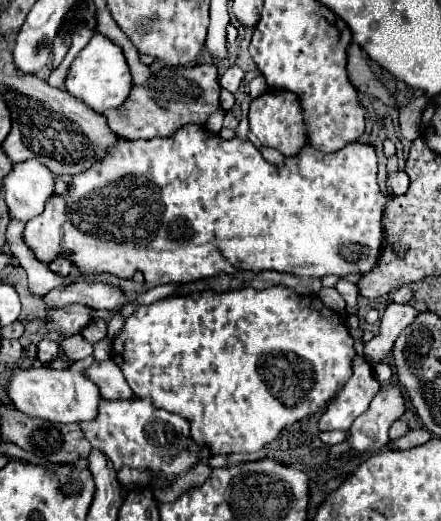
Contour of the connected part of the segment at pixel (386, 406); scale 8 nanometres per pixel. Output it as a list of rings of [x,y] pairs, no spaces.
[[[389,385],[381,387],[379,393],[373,397],[369,409],[353,421],[349,429],[349,443],[351,449],[371,449],[371,451],[381,451],[387,443],[387,431],[393,421],[397,421],[405,413],[405,399],[401,395],[399,385]]]

